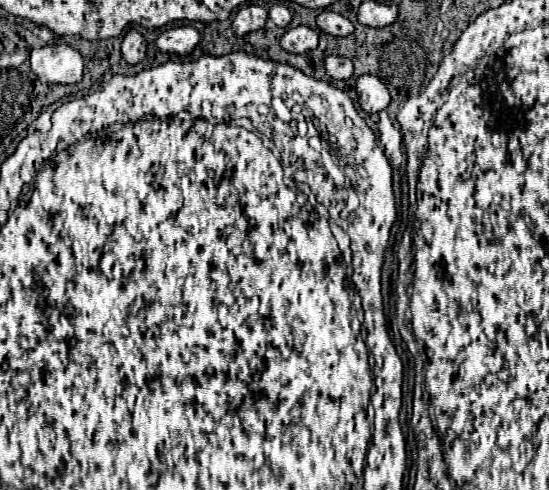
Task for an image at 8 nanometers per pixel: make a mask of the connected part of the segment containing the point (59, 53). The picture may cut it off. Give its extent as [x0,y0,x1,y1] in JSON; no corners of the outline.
[31,44,83,84]

